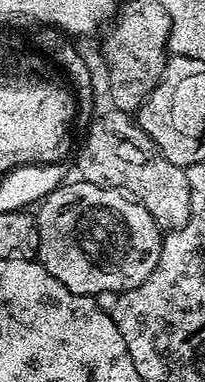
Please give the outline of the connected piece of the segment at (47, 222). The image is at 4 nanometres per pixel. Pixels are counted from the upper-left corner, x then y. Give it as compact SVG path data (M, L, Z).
M80 179L74 183L60 184L38 205L39 263L49 270L49 274L53 274L53 278L57 278L57 282L78 296L97 298L102 292L128 292L141 286L141 282L153 274L163 245L164 233L157 226L153 214L149 214L138 199L120 189L102 188Z

